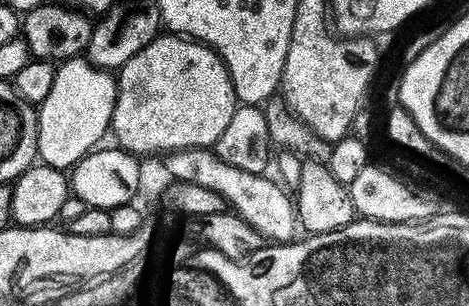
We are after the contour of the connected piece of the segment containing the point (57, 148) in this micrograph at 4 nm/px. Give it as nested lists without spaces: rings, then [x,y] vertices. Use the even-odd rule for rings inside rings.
[[[84,56],[59,63],[46,100],[38,103],[36,152],[39,161],[62,171],[75,166],[85,154],[101,145],[103,134],[109,133],[115,103],[116,78],[109,71],[92,66]]]

